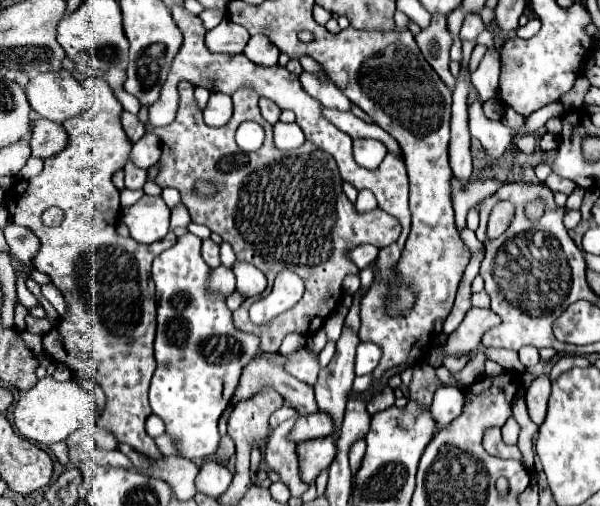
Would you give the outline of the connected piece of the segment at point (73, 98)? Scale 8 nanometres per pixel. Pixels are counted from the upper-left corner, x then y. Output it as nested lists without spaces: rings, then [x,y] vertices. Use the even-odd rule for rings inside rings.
[[[65,69],[39,73],[29,79],[25,93],[31,109],[55,123],[75,117],[89,107],[85,105],[85,89]]]

